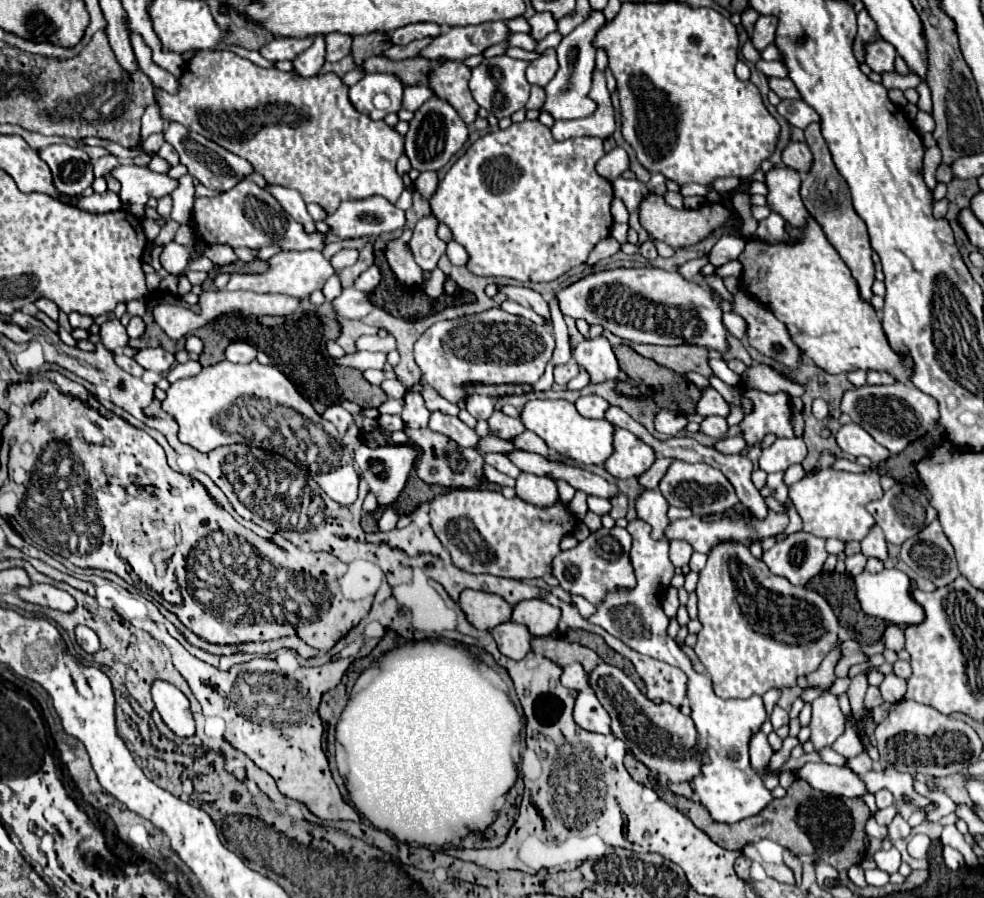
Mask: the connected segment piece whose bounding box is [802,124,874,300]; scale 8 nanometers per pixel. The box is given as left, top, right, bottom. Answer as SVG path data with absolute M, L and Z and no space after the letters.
M810 124L806 130L806 144L814 154L814 164L812 164L812 172L806 174L806 178L802 180L802 200L810 212L810 216L822 226L828 242L836 248L836 252L840 254L840 258L846 262L846 266L852 270L852 276L856 278L858 286L860 286L860 296L864 300L872 298L872 282L874 282L874 262L872 262L872 246L870 246L870 236L866 230L864 220L856 214L852 200L850 200L850 190L846 180L840 176L840 172L836 170L830 150L826 146L826 140L822 138L820 126L818 124Z

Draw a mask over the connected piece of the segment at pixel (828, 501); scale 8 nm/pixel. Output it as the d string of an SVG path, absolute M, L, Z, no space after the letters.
M822 452L812 476L804 476L800 482L790 486L790 500L804 522L804 532L820 538L838 538L842 542L862 542L876 526L876 520L868 514L866 504L880 500L884 494L880 488L880 474L878 470L866 470L860 474L834 470L834 462L836 456L832 452Z

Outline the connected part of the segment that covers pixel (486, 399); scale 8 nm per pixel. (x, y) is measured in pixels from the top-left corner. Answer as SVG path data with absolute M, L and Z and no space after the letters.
M472 394L466 402L466 410L476 420L488 420L492 416L492 412L496 410L496 402L502 396L480 396L480 394Z

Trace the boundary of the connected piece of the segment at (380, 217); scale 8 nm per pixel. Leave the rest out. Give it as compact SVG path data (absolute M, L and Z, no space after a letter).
M372 196L366 200L348 200L342 202L340 208L332 214L326 216L326 224L330 224L332 232L340 238L360 238L360 236L382 236L388 232L394 232L398 228L404 228L406 216L404 210L396 208L382 196Z

